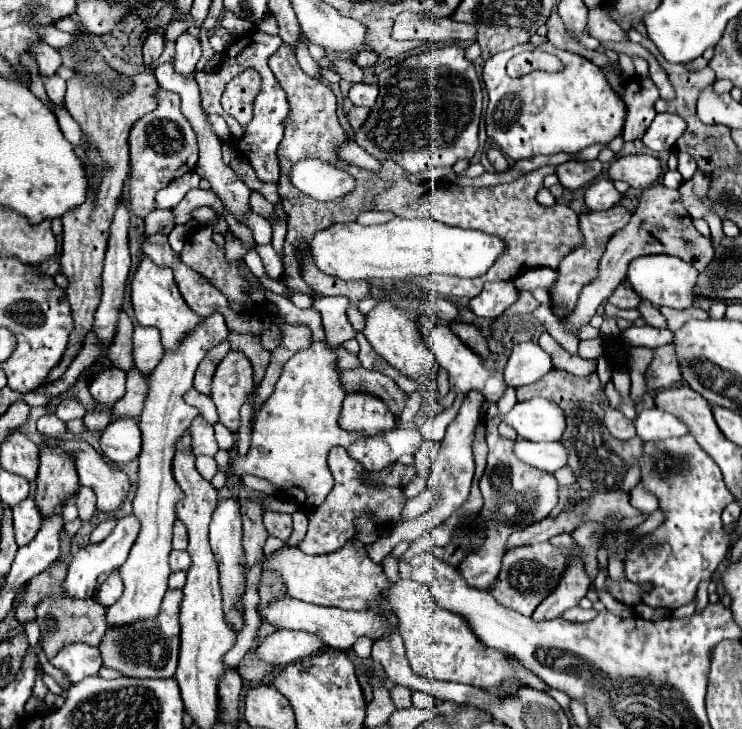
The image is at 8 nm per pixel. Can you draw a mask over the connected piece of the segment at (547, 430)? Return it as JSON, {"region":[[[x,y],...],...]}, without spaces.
{"region":[[[544,397],[516,403],[502,421],[512,425],[516,433],[528,441],[560,441],[566,429],[564,411]]]}

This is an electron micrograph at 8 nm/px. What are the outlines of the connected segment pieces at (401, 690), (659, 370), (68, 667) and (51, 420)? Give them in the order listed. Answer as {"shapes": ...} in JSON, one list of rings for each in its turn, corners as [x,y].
{"shapes":[[[[396,685],[394,691],[392,691],[392,701],[398,709],[404,709],[404,707],[410,707],[412,705],[412,691],[408,687],[400,687]]],[[[664,345],[656,349],[654,361],[650,363],[650,371],[654,373],[650,391],[662,389],[662,387],[672,387],[674,383],[682,381],[682,371],[680,371],[680,361],[676,357],[674,345]]],[[[74,643],[64,647],[54,659],[50,659],[50,663],[68,673],[70,683],[78,683],[84,677],[98,675],[102,667],[102,657],[98,647],[90,647],[86,643]]],[[[48,413],[48,415],[44,415],[44,417],[38,419],[38,431],[42,435],[48,435],[48,437],[58,439],[58,437],[64,437],[66,425],[54,413]]]]}

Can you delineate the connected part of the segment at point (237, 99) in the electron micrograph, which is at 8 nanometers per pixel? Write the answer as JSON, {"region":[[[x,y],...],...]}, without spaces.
{"region":[[[246,69],[234,77],[222,95],[222,107],[232,115],[240,125],[248,125],[252,119],[252,103],[260,91],[260,75],[252,69]]]}

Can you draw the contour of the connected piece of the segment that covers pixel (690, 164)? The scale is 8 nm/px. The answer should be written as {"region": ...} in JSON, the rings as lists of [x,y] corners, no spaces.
{"region":[[[678,153],[678,171],[684,177],[684,181],[688,181],[694,175],[694,171],[696,171],[694,157],[688,155],[688,153]]]}

